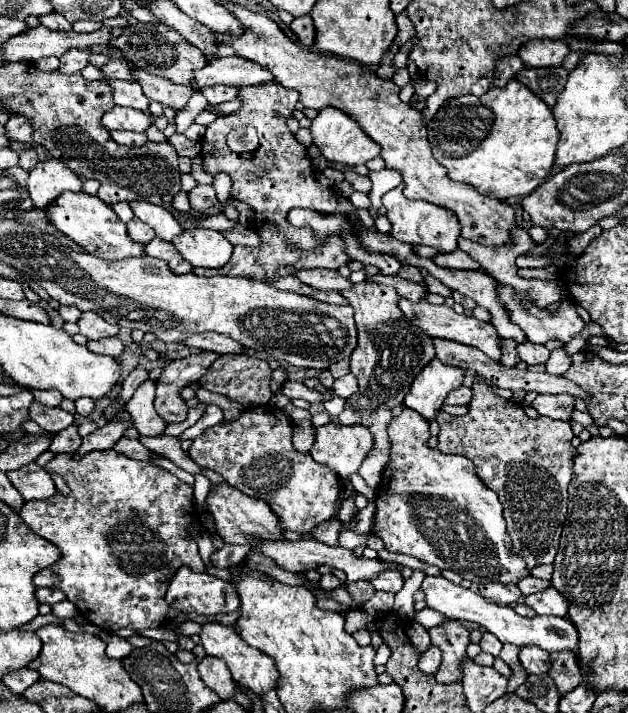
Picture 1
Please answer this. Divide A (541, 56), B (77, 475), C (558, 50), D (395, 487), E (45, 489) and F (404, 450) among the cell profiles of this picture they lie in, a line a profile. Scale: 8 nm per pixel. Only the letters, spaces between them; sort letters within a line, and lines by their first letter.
A C
B
D F
E

